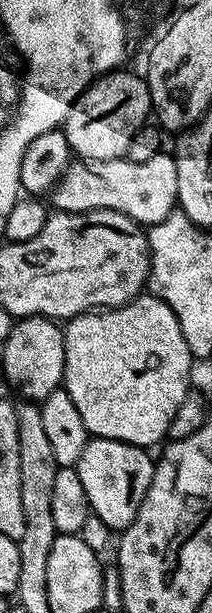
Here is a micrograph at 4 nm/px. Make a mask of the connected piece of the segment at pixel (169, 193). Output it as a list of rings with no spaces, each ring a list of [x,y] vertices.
[[[169,153],[147,161],[73,161],[53,188],[52,199],[57,211],[118,211],[139,224],[152,225],[163,221],[177,207],[175,161]]]

